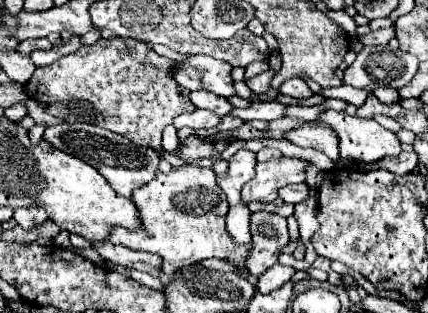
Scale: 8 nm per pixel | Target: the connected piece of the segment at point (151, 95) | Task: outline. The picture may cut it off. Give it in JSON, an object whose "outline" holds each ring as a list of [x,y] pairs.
{"outline":[[[100,37],[94,45],[82,45],[76,53],[70,53],[66,57],[60,57],[58,61],[38,67],[32,75],[32,79],[26,83],[26,93],[44,105],[50,105],[54,101],[64,101],[70,97],[88,99],[94,105],[94,123],[100,127],[106,127],[114,133],[120,133],[122,137],[134,141],[142,147],[162,149],[162,131],[166,125],[172,123],[176,115],[190,113],[196,107],[192,107],[192,101],[188,99],[190,91],[186,87],[178,85],[174,79],[174,63],[168,57],[160,57],[154,49],[150,49],[144,41],[130,39],[130,37]]]}

